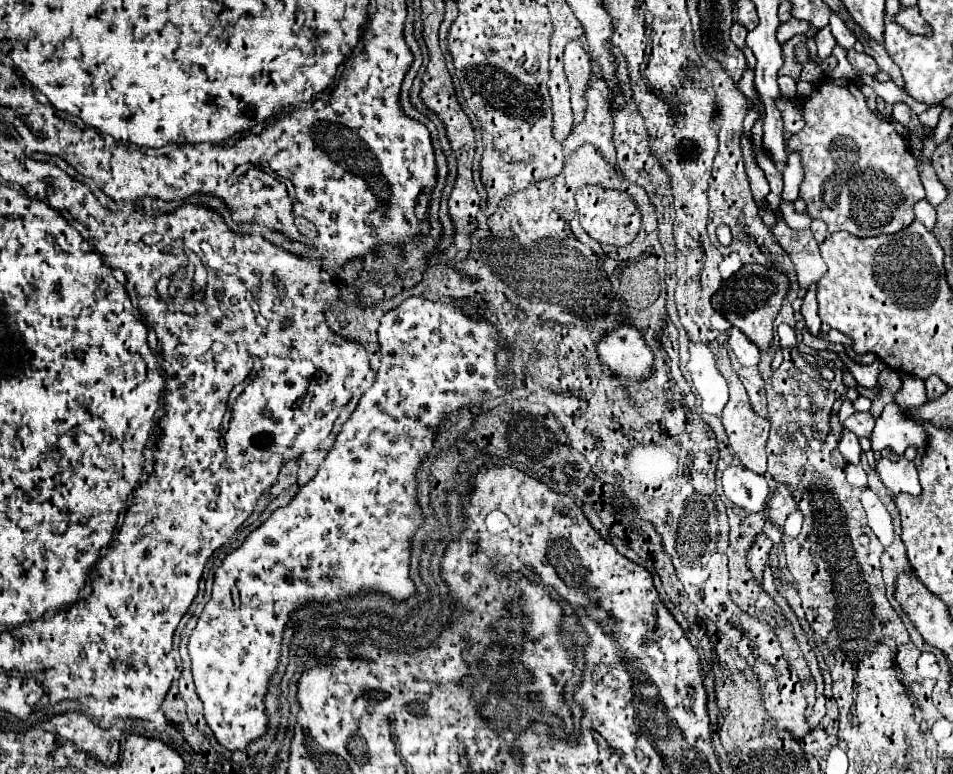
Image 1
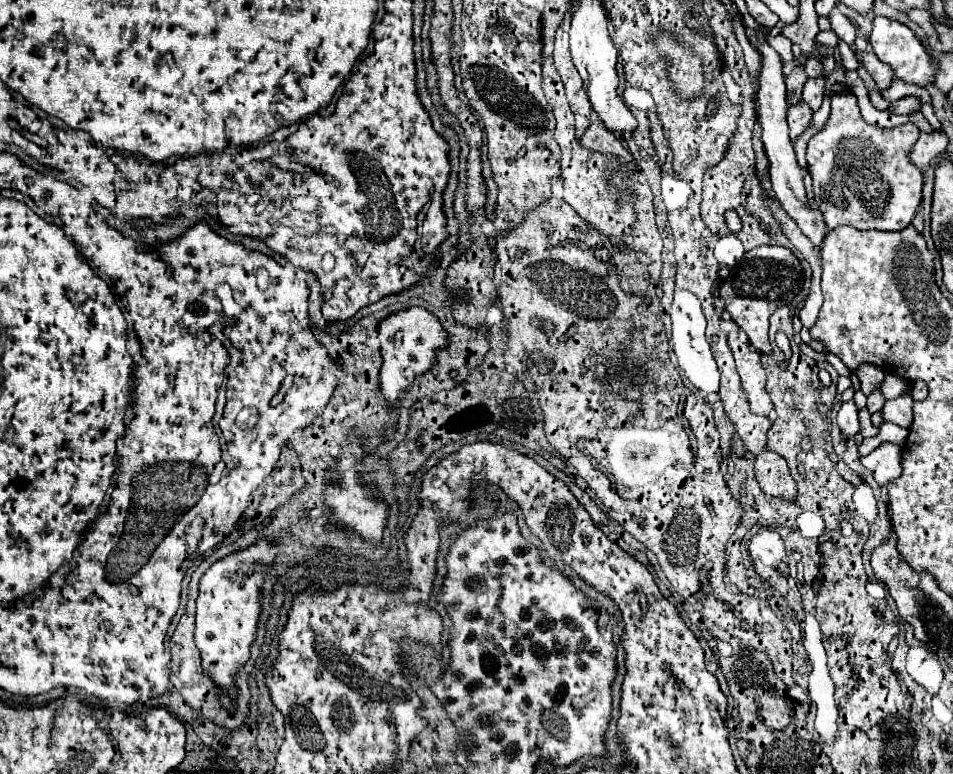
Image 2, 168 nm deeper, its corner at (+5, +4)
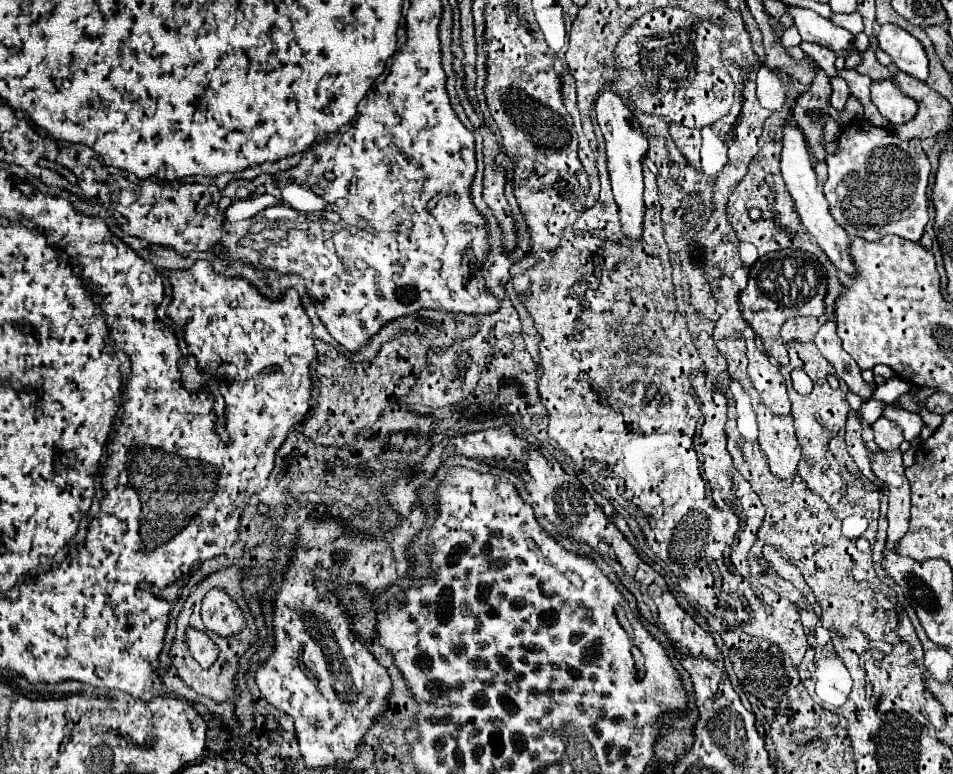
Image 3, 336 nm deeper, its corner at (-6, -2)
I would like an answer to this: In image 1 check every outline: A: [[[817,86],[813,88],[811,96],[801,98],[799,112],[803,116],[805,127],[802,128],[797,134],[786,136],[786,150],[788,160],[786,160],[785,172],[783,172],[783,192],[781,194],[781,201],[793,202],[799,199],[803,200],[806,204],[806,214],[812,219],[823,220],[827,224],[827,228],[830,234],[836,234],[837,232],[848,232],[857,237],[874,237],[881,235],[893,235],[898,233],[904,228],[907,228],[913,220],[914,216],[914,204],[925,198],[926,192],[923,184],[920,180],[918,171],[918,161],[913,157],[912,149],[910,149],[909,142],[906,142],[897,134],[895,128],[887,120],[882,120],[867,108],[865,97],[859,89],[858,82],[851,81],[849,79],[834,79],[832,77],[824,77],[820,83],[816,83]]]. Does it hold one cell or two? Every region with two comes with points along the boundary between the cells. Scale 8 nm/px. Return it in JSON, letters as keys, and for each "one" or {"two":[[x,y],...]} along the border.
{"A":{"two":[[789,154],[795,152],[799,156],[803,172],[799,182],[798,196]]}}

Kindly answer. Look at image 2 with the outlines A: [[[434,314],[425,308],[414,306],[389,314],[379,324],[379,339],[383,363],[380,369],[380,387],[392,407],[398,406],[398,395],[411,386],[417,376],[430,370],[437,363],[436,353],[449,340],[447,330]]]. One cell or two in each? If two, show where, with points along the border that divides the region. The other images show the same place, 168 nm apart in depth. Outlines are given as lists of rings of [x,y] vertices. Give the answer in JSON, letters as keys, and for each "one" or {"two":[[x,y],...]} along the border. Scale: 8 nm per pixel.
{"A":"one"}

